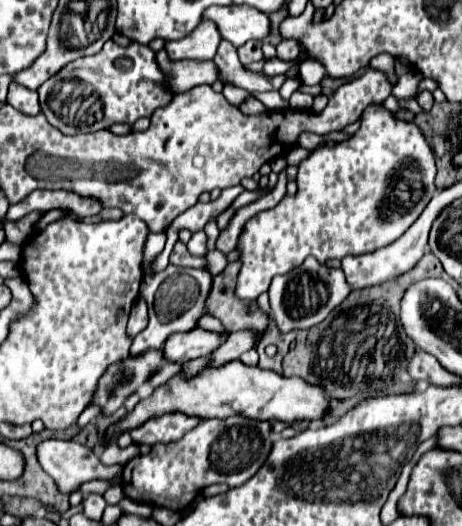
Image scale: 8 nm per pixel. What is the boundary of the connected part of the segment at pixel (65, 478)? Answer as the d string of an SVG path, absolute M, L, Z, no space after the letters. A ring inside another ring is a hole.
M45 440L37 448L37 456L41 468L55 480L55 486L61 494L79 492L81 484L93 479L107 480L112 486L121 485L121 466L105 466L91 448L75 440Z

